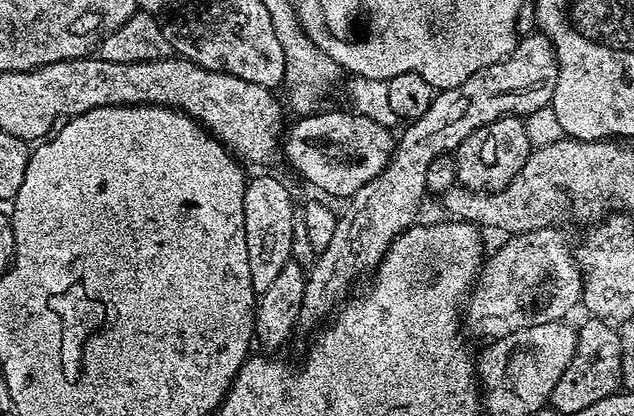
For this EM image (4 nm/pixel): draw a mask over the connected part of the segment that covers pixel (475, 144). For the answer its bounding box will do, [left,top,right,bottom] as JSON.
[456,115,531,191]

